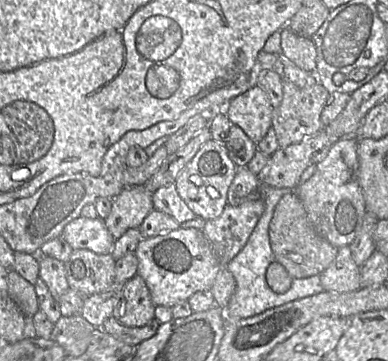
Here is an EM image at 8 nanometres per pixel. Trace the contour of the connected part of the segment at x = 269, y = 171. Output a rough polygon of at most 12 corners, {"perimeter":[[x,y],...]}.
{"perimeter":[[321,130],[279,147],[257,177],[295,190],[338,140]]}

